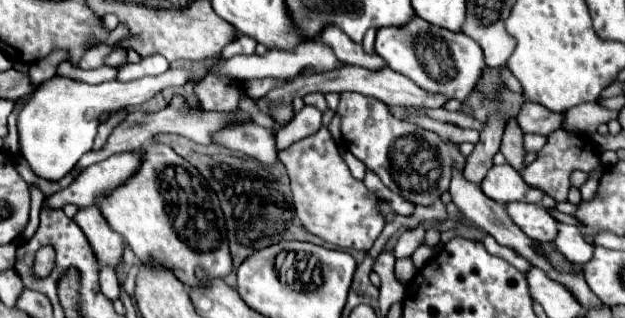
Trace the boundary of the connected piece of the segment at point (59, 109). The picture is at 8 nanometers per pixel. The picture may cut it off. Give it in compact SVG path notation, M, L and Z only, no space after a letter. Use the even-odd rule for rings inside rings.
M167 69L155 77L143 77L137 81L107 81L99 85L89 85L81 81L73 81L69 77L55 75L53 79L39 85L33 93L31 101L21 109L17 117L21 157L29 163L31 171L37 177L47 181L63 179L75 163L93 147L93 139L97 135L97 127L103 119L101 115L109 115L117 109L129 109L133 105L141 105L149 101L153 95L163 91L165 87L181 87L193 81L193 73L187 69Z

